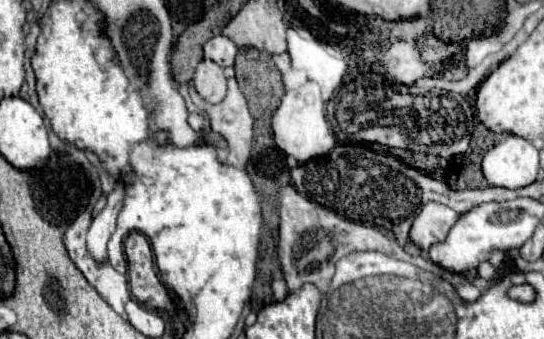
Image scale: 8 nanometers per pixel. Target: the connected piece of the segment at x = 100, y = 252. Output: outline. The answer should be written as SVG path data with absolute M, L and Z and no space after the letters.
M117 184L113 192L107 196L107 206L91 222L87 234L87 248L89 248L89 256L93 256L93 260L97 262L107 260L107 242L115 232L115 220L123 206L123 194L125 194L123 186Z

